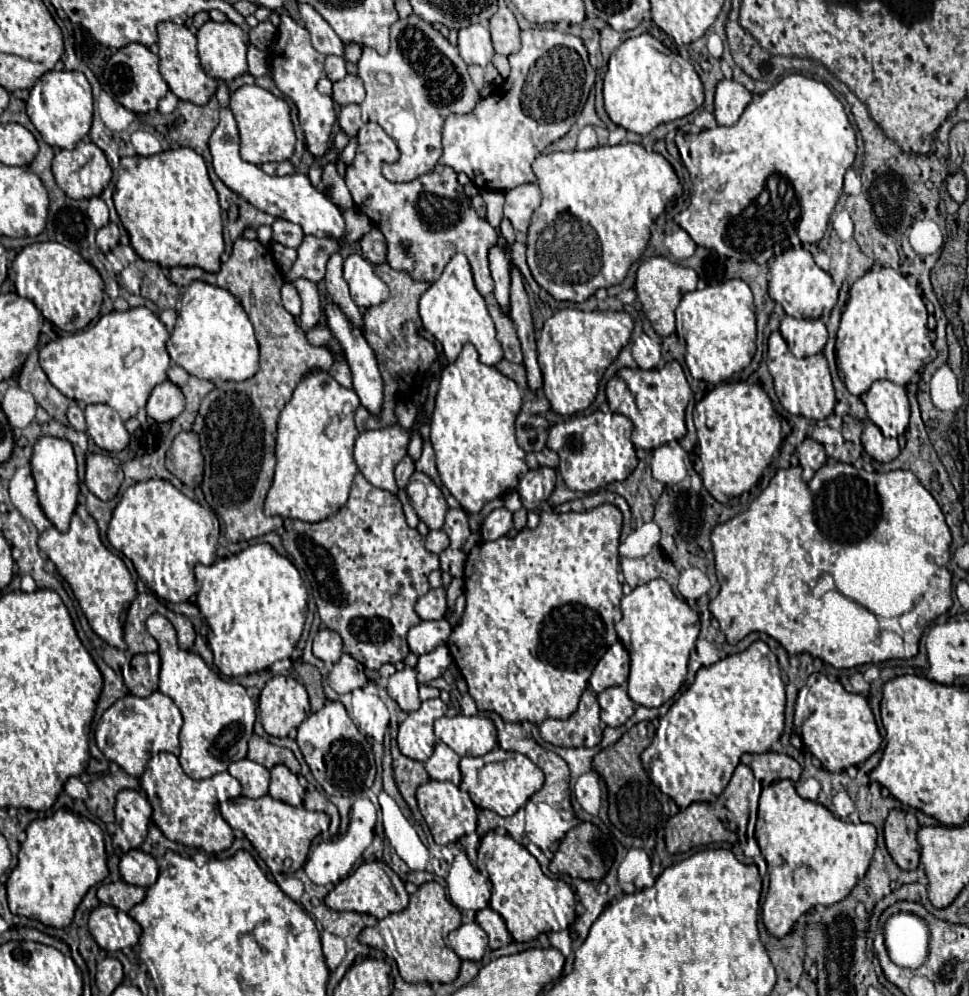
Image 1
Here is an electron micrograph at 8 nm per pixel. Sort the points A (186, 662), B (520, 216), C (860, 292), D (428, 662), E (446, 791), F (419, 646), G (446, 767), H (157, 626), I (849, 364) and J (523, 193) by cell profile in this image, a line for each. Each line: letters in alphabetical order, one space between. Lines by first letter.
A H
B J
C I
D
E
F
G

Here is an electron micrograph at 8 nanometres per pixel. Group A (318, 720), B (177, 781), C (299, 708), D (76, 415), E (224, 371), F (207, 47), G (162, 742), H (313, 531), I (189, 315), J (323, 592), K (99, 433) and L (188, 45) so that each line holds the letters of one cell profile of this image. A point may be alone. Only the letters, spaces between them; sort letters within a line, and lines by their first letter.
A
B
C
D
E I
F
G
H J
K
L

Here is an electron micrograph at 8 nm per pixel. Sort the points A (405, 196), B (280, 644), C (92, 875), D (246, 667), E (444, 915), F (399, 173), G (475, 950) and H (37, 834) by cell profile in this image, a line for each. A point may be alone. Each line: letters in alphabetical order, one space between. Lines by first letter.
A
B D
C H
E
F
G

